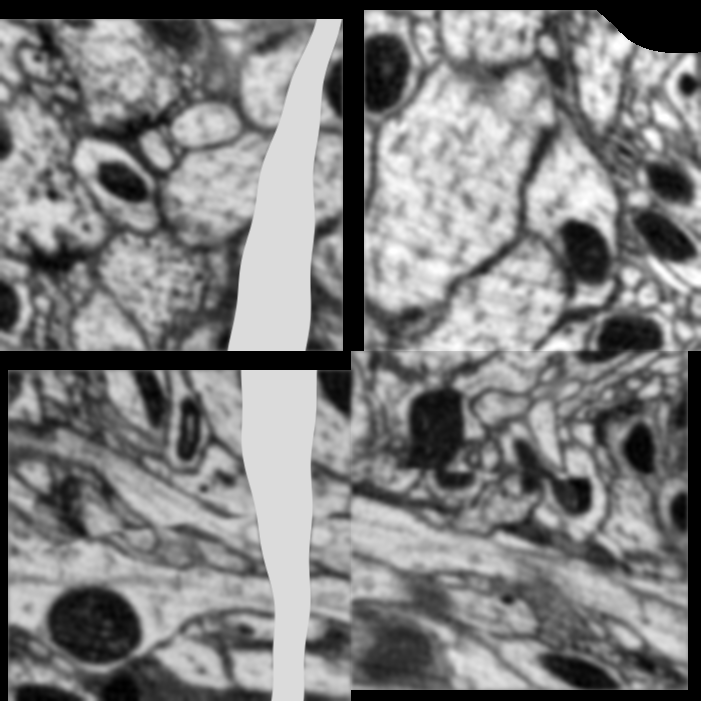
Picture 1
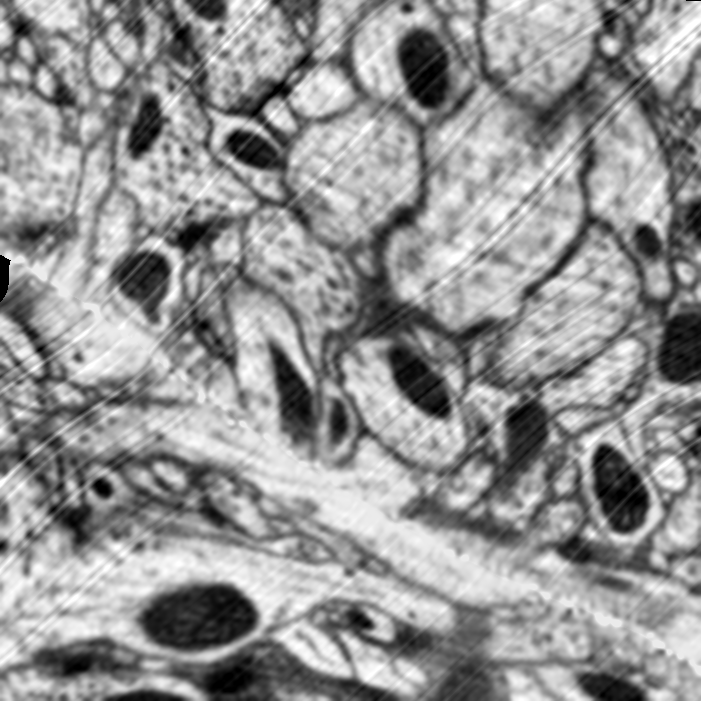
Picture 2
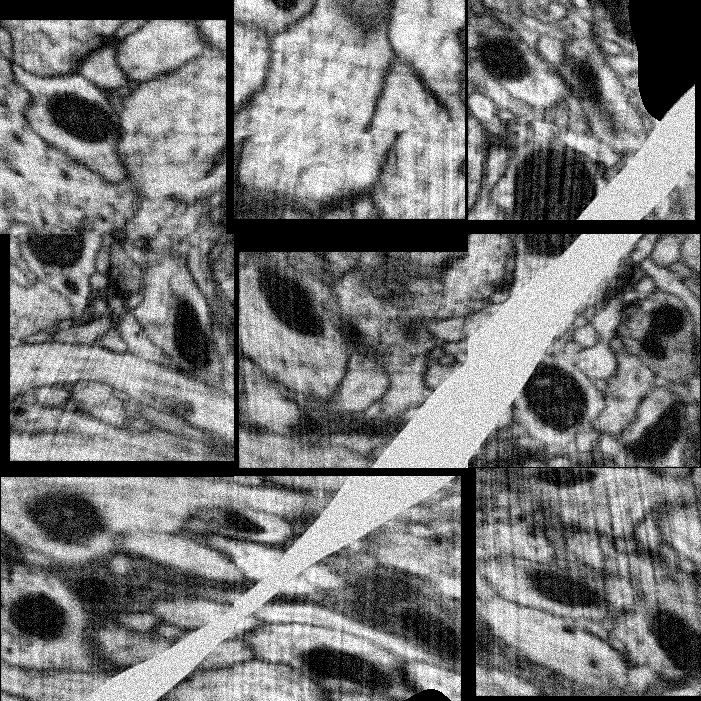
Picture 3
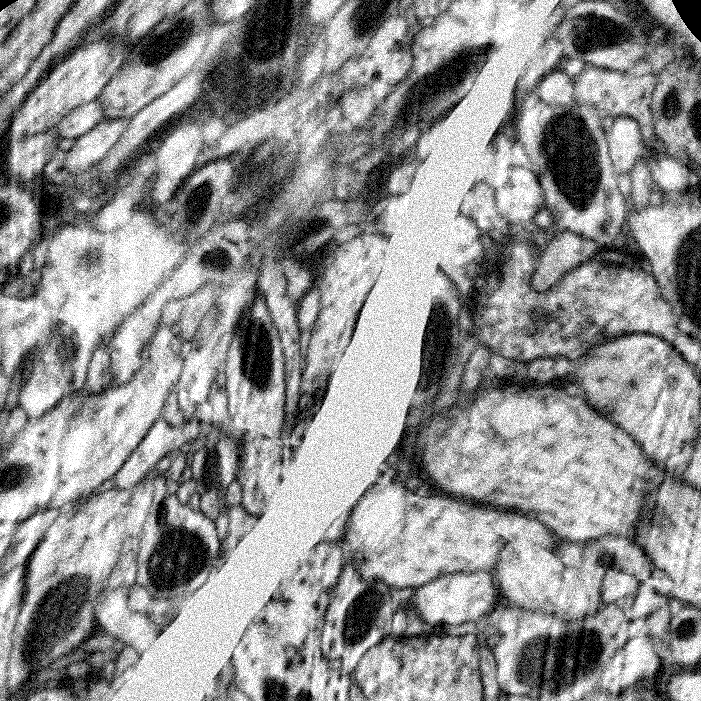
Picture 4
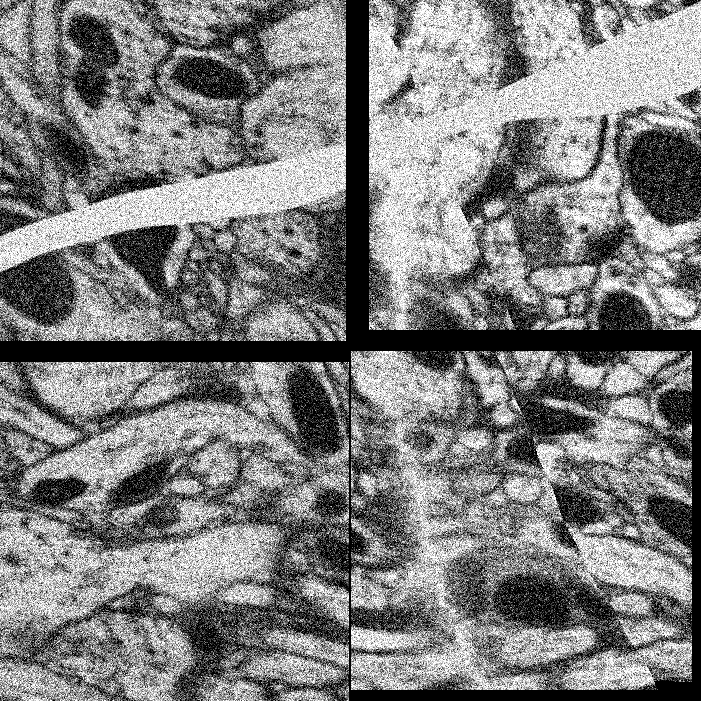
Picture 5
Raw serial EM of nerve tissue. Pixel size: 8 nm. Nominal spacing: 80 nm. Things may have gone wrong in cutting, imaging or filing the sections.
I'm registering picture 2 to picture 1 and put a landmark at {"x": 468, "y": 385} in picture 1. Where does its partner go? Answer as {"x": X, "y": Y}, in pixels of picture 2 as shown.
{"x": 556, "y": 397}

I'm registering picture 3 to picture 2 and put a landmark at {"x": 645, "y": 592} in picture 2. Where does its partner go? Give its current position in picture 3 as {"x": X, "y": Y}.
{"x": 611, "y": 479}

